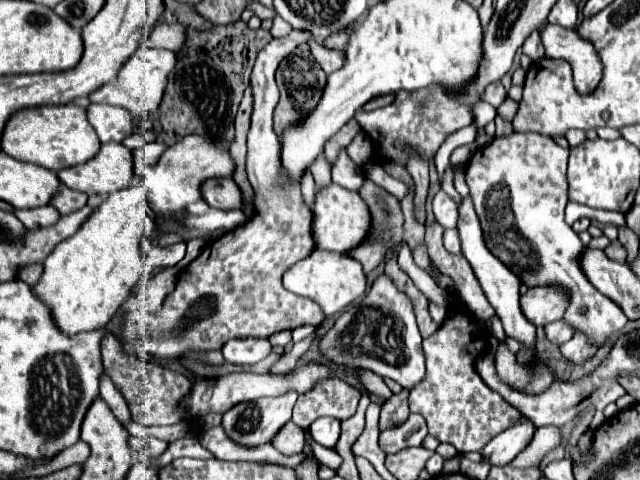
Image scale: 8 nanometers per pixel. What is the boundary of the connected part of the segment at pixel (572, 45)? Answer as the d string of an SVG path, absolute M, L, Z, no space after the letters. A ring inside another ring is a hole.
M545 25L541 29L541 39L545 45L545 57L565 59L571 63L575 89L581 95L591 93L599 85L603 75L603 63L597 55L597 49L577 31Z

